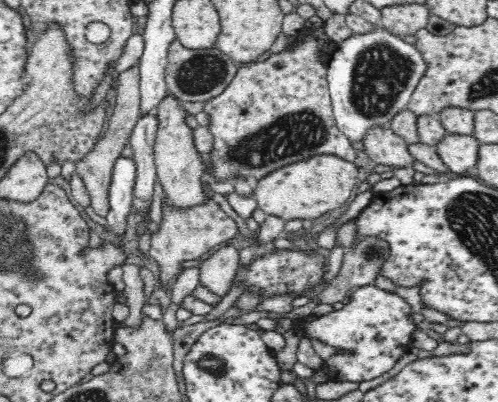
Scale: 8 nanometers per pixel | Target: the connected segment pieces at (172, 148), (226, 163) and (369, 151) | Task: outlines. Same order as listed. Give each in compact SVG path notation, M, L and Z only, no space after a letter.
M167 92L154 111L158 120L154 143L154 158L158 182L162 185L165 196L172 205L188 208L194 204L202 204L206 200L206 189L200 177L206 174L206 164L202 155L196 150L193 129L186 123L190 115L181 106L182 101Z
M322 27L317 29L309 29L301 32L298 38L302 40L302 44L298 44L294 50L290 52L280 52L280 54L271 55L267 60L263 62L256 61L255 63L243 63L239 64L239 69L237 70L236 76L232 79L232 82L219 94L216 98L211 98L206 101L206 106L204 106L204 111L210 115L210 126L209 131L214 137L214 148L210 153L210 174L216 176L216 178L230 178L232 176L242 176L244 179L246 176L254 176L256 180L264 178L266 174L270 174L272 170L278 170L286 164L292 164L292 162L298 162L298 160L306 160L314 154L334 154L336 156L346 159L348 162L356 163L358 157L358 150L352 148L352 141L337 127L335 122L335 117L333 114L333 107L330 100L330 95L328 94L328 87L326 82L326 62L329 52L332 52L334 48L334 41L330 41L327 38Z
M370 126L362 138L362 144L362 152L368 156L368 161L373 160L377 165L404 168L411 166L415 160L406 148L407 142L389 126Z

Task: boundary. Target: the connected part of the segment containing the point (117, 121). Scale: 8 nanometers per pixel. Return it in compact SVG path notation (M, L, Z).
M138 64L128 70L122 71L117 76L118 83L116 86L116 106L114 112L108 120L107 129L98 139L93 149L85 156L76 161L75 176L80 177L80 181L84 183L84 187L88 191L91 198L91 206L98 216L105 217L110 210L108 204L108 186L110 186L110 178L112 178L112 170L115 160L122 155L122 150L130 145L130 137L132 129L138 124L140 113L140 73Z

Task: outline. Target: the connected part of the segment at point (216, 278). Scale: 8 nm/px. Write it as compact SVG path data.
M230 243L220 246L210 258L199 264L199 282L218 296L226 296L239 267L241 250Z

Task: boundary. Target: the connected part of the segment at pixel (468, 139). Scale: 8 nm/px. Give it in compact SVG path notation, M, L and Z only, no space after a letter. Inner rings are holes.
M447 133L436 142L436 152L446 168L457 175L477 166L478 144L474 135Z

